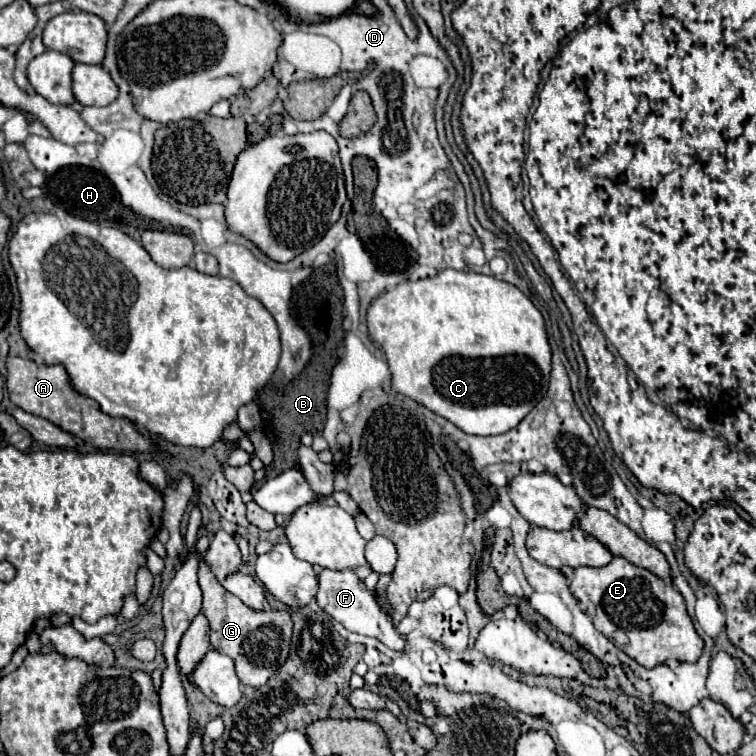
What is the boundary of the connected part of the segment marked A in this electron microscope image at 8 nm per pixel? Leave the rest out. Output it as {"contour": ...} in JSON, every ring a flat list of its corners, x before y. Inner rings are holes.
{"contour":[[8,357,6,359,8,367,8,377,6,377,6,387,10,401,18,405,20,409,44,417,50,423,58,425,66,433,70,433,76,439,82,439,84,443,94,445,100,451,128,451,128,453,144,453,152,451,152,441,144,435,140,435,134,425,128,419,118,419,102,413,96,405,96,401,78,395,68,379,68,373,62,365,36,365,32,359,22,359,22,357]]}

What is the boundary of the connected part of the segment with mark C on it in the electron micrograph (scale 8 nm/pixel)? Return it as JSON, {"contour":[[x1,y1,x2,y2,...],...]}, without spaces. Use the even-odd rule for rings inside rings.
{"contour":[[446,269,428,279,404,281,372,301,366,323,370,339,384,349,392,371,392,389,448,419,468,435,502,435,510,431,548,389,552,353,544,319,520,289,496,277]]}

